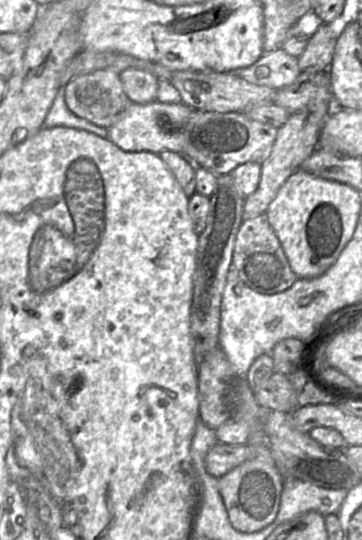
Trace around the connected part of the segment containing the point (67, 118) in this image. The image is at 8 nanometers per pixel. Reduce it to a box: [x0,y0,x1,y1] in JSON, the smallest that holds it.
[44,85,108,137]

